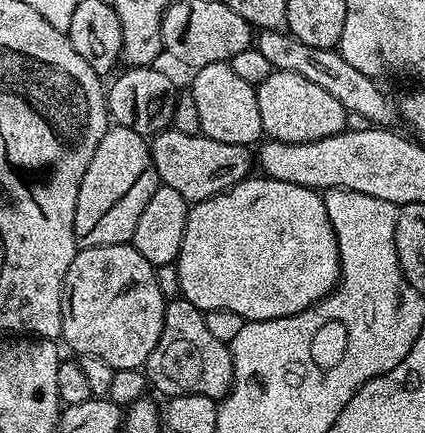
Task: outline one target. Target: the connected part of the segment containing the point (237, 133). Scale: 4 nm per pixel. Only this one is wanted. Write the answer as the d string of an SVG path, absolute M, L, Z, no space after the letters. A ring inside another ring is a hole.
M228 61L208 63L193 76L194 82L188 85L188 92L196 99L196 107L200 111L200 127L205 136L220 143L247 147L263 140L257 88L236 76L236 71L232 71Z

